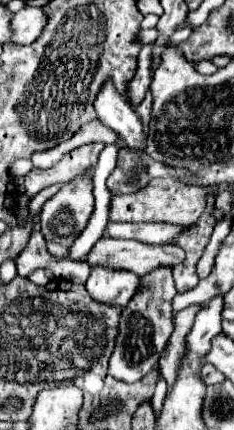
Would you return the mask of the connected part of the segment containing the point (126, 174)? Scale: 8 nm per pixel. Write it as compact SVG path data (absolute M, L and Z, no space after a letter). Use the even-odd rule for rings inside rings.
M130 150L118 154L118 166L106 180L112 194L132 194L148 184L148 174L140 162L140 156Z

